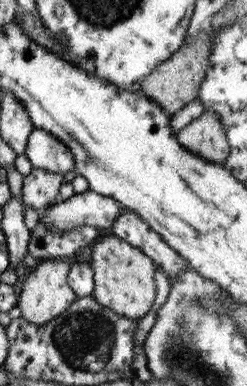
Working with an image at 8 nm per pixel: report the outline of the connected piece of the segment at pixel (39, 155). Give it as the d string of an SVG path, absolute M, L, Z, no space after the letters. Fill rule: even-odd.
M33 130L28 138L25 155L33 168L62 175L66 172L75 172L76 165L72 152L66 148L66 144L45 130Z

